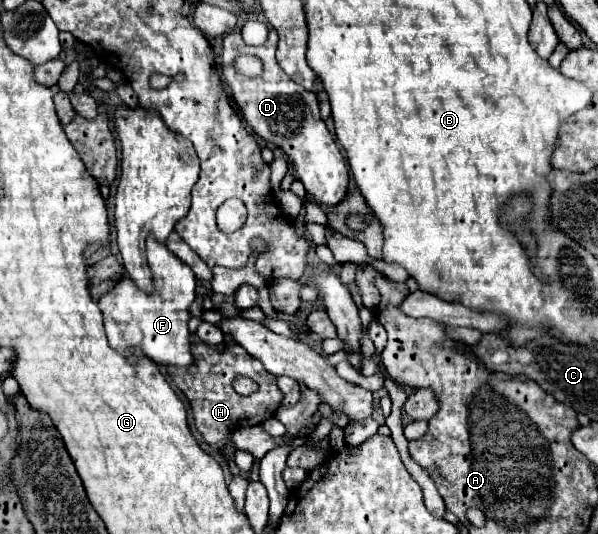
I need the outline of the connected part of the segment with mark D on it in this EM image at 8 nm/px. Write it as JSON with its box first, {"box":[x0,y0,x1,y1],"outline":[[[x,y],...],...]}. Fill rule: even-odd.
{"box":[222,30,350,210],"outline":[[[240,30],[230,32],[224,38],[224,48],[222,48],[224,84],[230,86],[232,96],[236,100],[238,108],[242,110],[246,124],[260,138],[264,138],[266,142],[272,142],[280,150],[284,150],[288,160],[292,160],[294,176],[304,184],[306,192],[312,194],[322,208],[326,208],[326,210],[334,208],[348,192],[348,180],[350,180],[348,166],[344,164],[344,158],[342,158],[332,134],[328,132],[326,124],[320,120],[318,98],[312,92],[304,90],[300,84],[296,84],[278,66],[276,56],[274,56],[276,46],[278,46],[278,34],[274,30],[270,30],[268,40],[262,46],[244,44]],[[240,54],[252,54],[252,56],[260,58],[264,72],[256,78],[248,78],[248,76],[238,74],[234,68],[234,60]]]}

